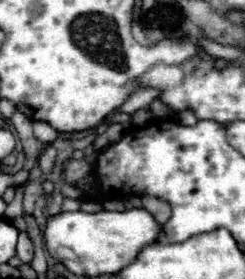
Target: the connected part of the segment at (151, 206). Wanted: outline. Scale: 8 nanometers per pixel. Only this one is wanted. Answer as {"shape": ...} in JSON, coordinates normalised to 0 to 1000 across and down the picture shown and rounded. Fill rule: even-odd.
{"shape":[[[580,706],[580,728],[588,728],[588,749],[629,771],[653,814],[694,785],[694,735],[678,720],[653,720],[629,706]]]}

